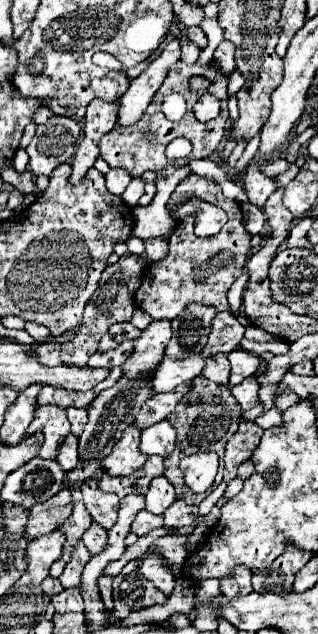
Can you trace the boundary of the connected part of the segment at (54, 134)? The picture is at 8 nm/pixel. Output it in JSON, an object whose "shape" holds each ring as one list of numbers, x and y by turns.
{"shape":[[53,115,47,123,37,125,35,137,25,149,29,155,29,169,35,175,51,175,55,167,73,157,80,132,79,123,59,115]]}

